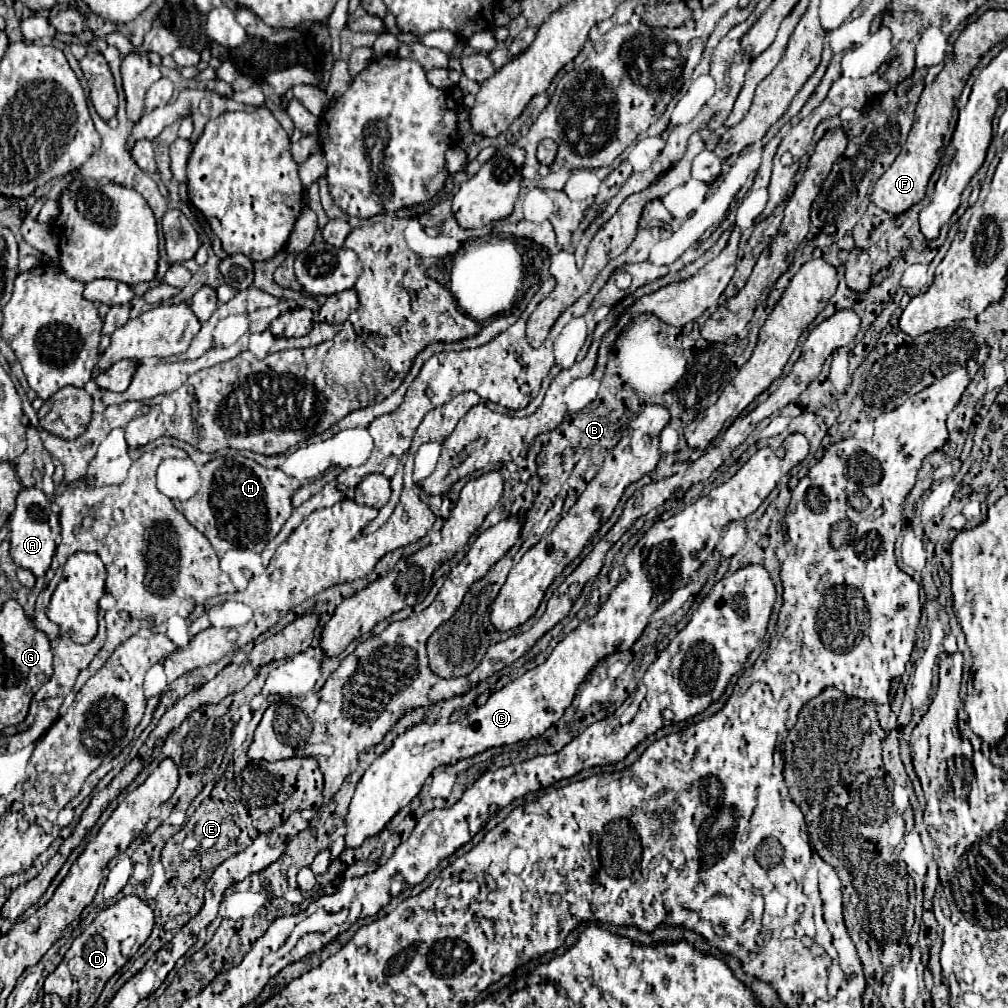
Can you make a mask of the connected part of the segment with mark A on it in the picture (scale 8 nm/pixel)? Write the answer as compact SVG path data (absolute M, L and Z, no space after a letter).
M23 488L17 496L17 506L15 506L15 510L9 518L9 526L11 526L9 554L11 554L13 562L21 568L31 570L37 578L45 576L45 572L51 566L51 558L55 554L55 540L61 532L59 518L51 510L49 500L45 498L45 494L37 488Z

